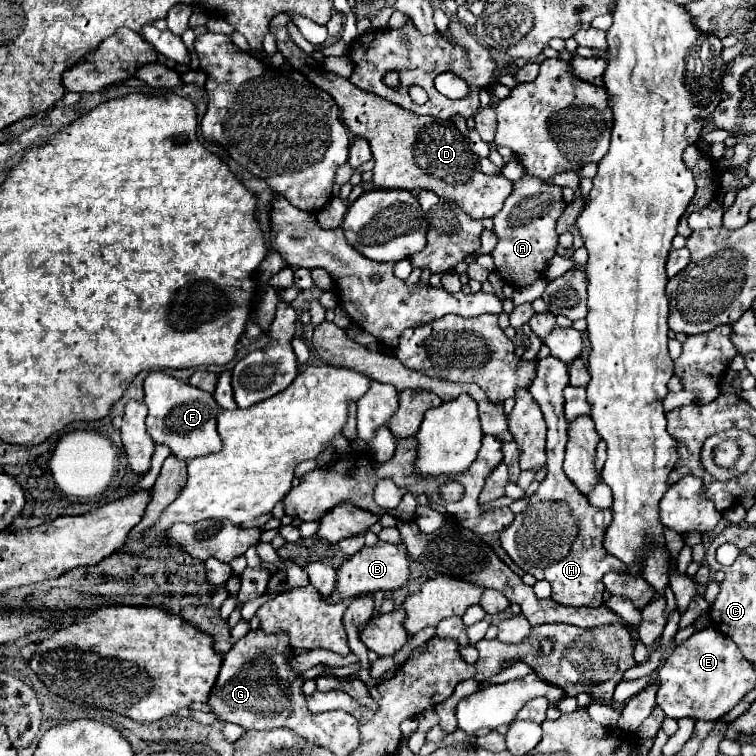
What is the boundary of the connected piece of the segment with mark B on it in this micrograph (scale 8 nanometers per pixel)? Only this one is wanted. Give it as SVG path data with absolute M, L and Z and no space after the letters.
M377 542L373 548L361 548L357 554L353 554L339 570L337 570L337 588L333 592L333 600L339 602L343 598L359 596L359 594L373 594L377 590L397 590L403 588L409 582L411 576L411 556L405 552L401 544L389 544L389 542Z

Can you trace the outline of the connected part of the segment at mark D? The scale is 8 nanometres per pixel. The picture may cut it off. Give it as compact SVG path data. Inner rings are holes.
M277 14L269 30L277 38L277 50L285 56L285 60L299 70L309 82L327 90L335 104L341 110L343 124L351 130L353 136L365 138L371 146L375 168L373 168L373 184L385 190L431 190L445 200L453 200L459 204L471 218L493 218L501 208L505 198L513 190L513 182L503 176L487 176L479 172L479 160L469 148L469 140L457 130L457 126L449 120L441 120L435 116L417 116L377 94L367 90L359 90L347 78L337 76L333 72L325 72L311 56L301 52L301 48L291 40L287 24L293 22L287 14Z

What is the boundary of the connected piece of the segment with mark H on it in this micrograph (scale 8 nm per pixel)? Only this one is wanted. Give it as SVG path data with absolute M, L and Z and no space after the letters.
M553 356L537 360L537 374L529 392L547 422L547 476L531 496L527 510L517 514L513 524L501 532L501 546L519 568L533 574L537 580L551 582L551 598L555 602L563 606L601 606L605 590L603 574L626 572L641 575L643 564L627 566L605 552L603 534L611 524L611 510L593 508L587 502L587 496L575 490L561 468L567 446L567 422L563 418L563 388L567 384L569 368L561 360Z

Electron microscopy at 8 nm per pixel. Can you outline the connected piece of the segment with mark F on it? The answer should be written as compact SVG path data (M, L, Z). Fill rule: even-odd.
M149 372L149 376L145 378L145 404L149 408L147 414L147 434L153 438L155 444L165 444L171 448L171 454L179 460L193 460L199 456L207 456L207 454L215 454L223 448L223 440L219 438L217 432L217 414L219 414L219 404L215 402L215 398L209 392L203 392L183 380L177 380L165 372Z

